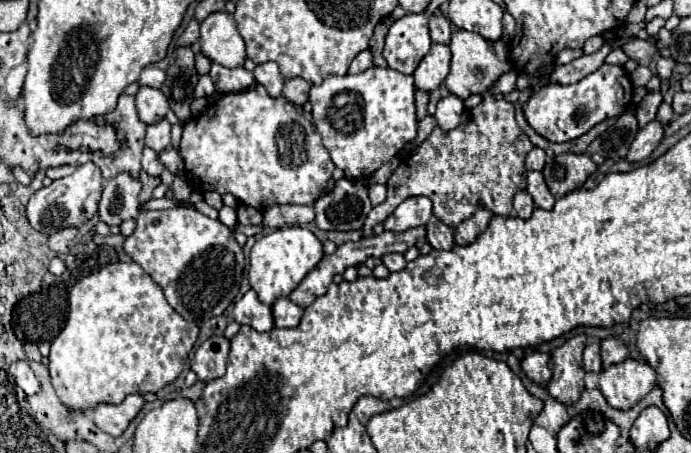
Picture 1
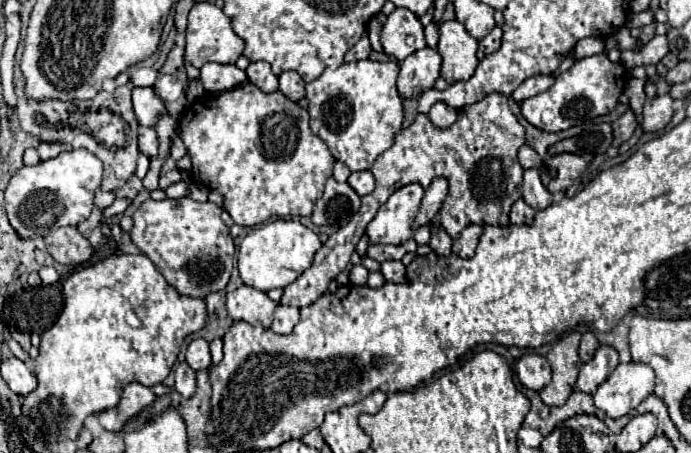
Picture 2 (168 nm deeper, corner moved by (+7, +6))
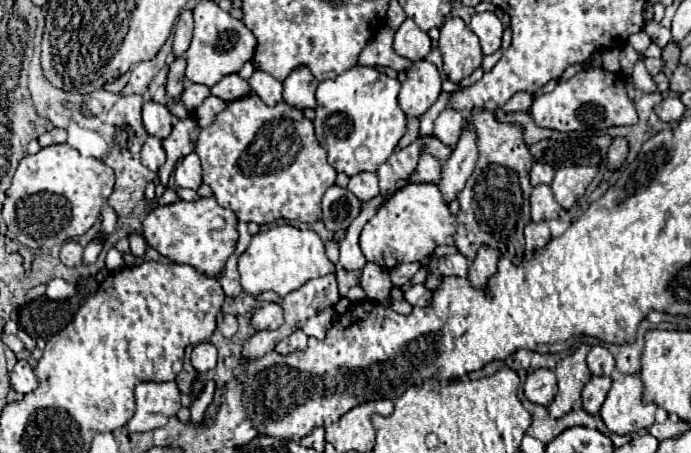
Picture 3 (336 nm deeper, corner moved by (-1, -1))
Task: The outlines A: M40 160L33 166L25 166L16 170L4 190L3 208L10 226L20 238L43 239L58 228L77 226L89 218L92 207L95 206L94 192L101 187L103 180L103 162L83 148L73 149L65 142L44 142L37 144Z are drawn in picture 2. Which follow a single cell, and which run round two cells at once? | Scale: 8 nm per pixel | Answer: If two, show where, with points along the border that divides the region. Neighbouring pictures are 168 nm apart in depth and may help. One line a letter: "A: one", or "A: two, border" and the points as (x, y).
A: two, border (72, 149), (65, 149), (53, 157), (41, 159)

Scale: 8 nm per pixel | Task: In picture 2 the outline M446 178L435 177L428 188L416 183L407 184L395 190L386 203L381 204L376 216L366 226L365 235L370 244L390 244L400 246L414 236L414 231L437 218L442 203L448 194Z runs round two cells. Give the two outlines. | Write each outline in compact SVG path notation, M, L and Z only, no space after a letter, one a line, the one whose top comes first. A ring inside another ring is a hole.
M435 177L428 188L425 189L420 211L416 215L414 229L420 228L437 218L442 203L448 194L449 184L446 178Z
M416 183L395 190L366 226L369 243L400 246L410 240L424 193L425 188Z

